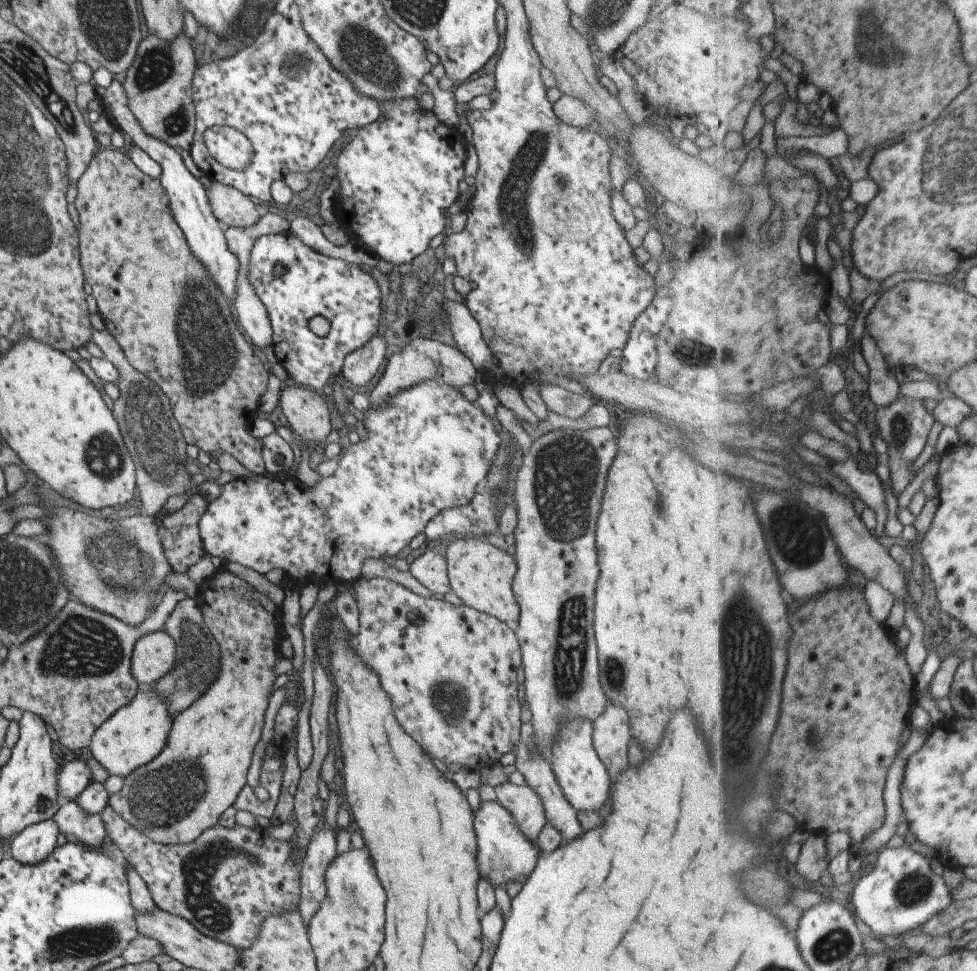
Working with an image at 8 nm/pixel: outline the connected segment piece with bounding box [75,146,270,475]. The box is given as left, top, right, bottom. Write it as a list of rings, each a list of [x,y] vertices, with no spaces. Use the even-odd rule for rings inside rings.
[[[113,146],[105,149],[99,147],[86,172],[77,180],[77,188],[75,207],[76,212],[78,212],[79,261],[83,268],[85,282],[92,287],[92,295],[96,299],[97,310],[103,318],[106,330],[114,335],[116,342],[122,347],[127,361],[138,372],[144,373],[152,382],[155,382],[169,398],[173,415],[180,421],[179,427],[187,445],[193,444],[199,450],[204,450],[212,457],[222,452],[229,452],[238,462],[241,462],[250,470],[250,474],[266,474],[267,468],[263,462],[262,454],[262,438],[252,438],[249,430],[250,426],[255,422],[254,418],[258,415],[258,408],[260,408],[258,400],[268,388],[268,375],[270,372],[266,370],[262,360],[255,354],[256,348],[242,332],[239,322],[236,320],[233,304],[224,299],[217,284],[207,274],[203,264],[191,254],[187,238],[175,221],[169,204],[162,200],[160,194],[164,192],[164,189],[160,179],[144,174],[132,162],[132,159],[124,149],[117,149]]]

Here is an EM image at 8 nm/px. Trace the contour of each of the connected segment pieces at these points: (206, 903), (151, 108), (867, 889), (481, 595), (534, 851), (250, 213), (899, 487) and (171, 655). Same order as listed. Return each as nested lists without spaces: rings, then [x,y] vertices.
[[[108,804],[101,812],[107,834],[118,845],[124,859],[130,863],[135,871],[150,889],[153,901],[158,909],[185,918],[194,928],[204,936],[229,944],[240,952],[250,949],[258,938],[263,922],[267,917],[286,913],[292,906],[298,907],[301,897],[301,866],[307,855],[302,851],[295,859],[295,848],[289,840],[278,840],[270,835],[268,829],[255,825],[253,828],[244,827],[236,823],[232,828],[216,824],[207,828],[196,840],[179,845],[163,845],[150,840],[145,833],[129,825]]]
[[[184,30],[173,40],[164,40],[151,33],[140,41],[137,55],[130,68],[127,68],[127,77],[123,82],[130,110],[134,113],[135,119],[138,119],[139,125],[143,126],[143,131],[153,136],[154,139],[163,140],[163,143],[168,143],[180,151],[191,150],[195,135],[195,104],[191,88],[197,68],[193,44]]]
[[[906,844],[903,847],[886,848],[880,854],[878,864],[872,872],[857,882],[852,898],[857,915],[877,936],[901,936],[906,935],[909,930],[916,930],[918,926],[924,928],[934,916],[945,911],[954,902],[953,889],[950,889],[944,880],[941,867],[934,860],[914,852]]]
[[[473,537],[453,540],[446,548],[445,559],[450,586],[464,601],[464,605],[474,607],[505,623],[519,621],[520,607],[513,591],[513,580],[517,573],[517,562],[514,555],[490,544],[485,538]]]
[[[482,801],[473,812],[473,823],[477,840],[477,871],[479,878],[489,880],[493,888],[506,887],[518,881],[522,885],[530,878],[535,864],[541,857],[541,850],[523,833],[516,819],[504,808],[500,801]]]
[[[213,182],[206,192],[214,216],[221,222],[222,227],[231,226],[240,230],[252,227],[263,215],[264,209],[260,204],[234,187]]]
[[[903,396],[895,405],[878,408],[878,427],[884,440],[889,444],[890,477],[897,497],[904,494],[906,488],[916,478],[912,464],[916,464],[918,458],[924,454],[932,426],[937,421],[934,412],[928,412],[928,408],[922,402]]]
[[[166,631],[147,633],[140,637],[131,654],[131,671],[140,686],[158,682],[170,673],[177,661],[178,648]]]

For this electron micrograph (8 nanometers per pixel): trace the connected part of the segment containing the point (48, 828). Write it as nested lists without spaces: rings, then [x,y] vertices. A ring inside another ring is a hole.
[[[54,819],[31,824],[10,840],[8,856],[22,864],[41,863],[56,848],[58,834],[60,831]]]

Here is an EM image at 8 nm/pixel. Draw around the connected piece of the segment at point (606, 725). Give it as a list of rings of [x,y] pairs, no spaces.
[[[608,704],[593,720],[593,743],[612,781],[628,766],[628,742],[630,726],[626,710],[620,704]]]

